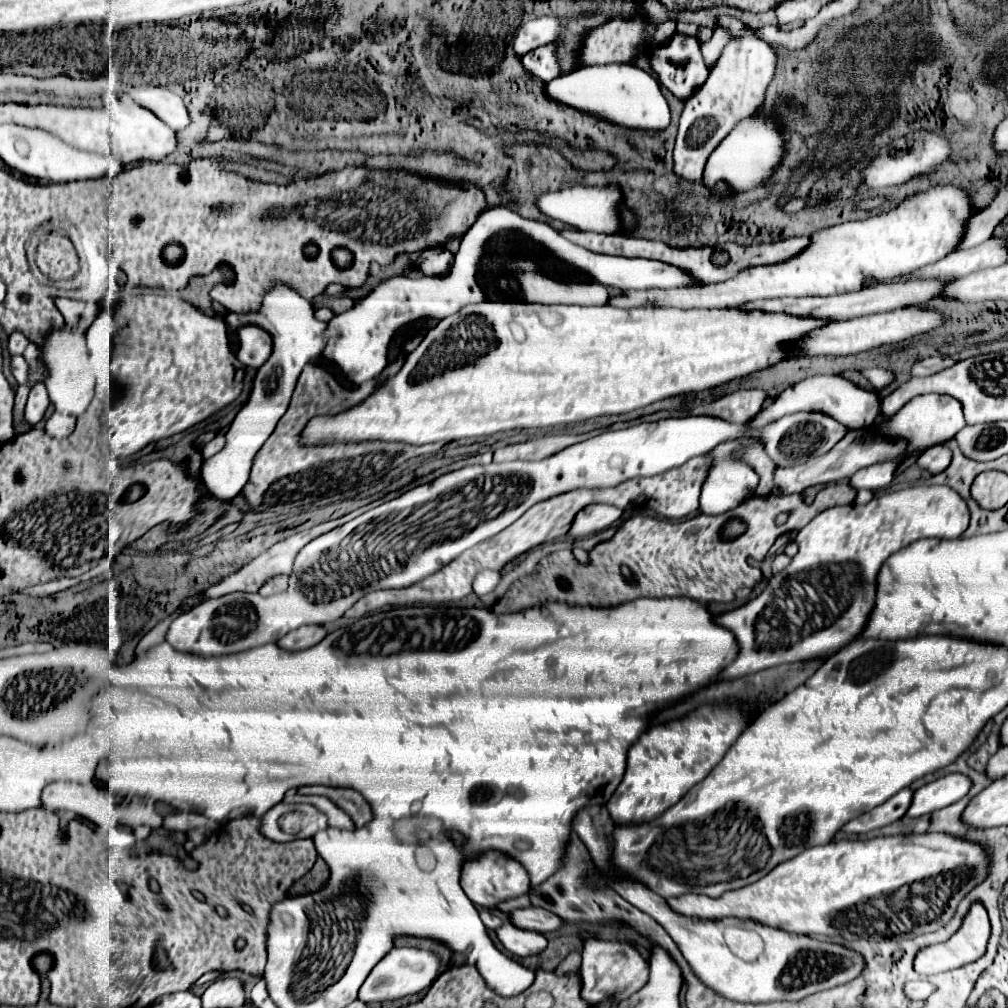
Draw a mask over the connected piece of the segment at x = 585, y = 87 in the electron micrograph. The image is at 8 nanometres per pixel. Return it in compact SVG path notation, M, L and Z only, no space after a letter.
M595 65L561 75L547 83L547 95L579 111L605 117L611 123L635 129L665 129L669 125L669 105L661 95L657 79L633 65Z

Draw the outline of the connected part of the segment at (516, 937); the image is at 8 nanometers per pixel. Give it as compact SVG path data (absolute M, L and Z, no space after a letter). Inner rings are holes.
M503 923L497 931L499 941L503 943L503 947L519 957L525 955L537 955L547 947L547 939L541 933L531 933L531 931L521 931L517 927L513 927L511 923Z

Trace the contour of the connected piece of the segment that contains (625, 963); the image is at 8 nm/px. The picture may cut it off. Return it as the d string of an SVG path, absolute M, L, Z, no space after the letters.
M585 941L583 963L581 963L581 997L587 1003L613 1001L613 995L633 995L649 981L647 959L629 943L607 943L607 941Z

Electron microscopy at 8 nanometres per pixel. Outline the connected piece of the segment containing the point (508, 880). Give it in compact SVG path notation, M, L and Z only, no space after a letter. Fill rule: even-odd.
M491 849L487 853L481 853L481 855L467 859L463 863L461 887L473 903L477 903L481 907L495 907L499 901L507 901L507 899L513 899L513 897L527 893L529 891L529 873L513 857Z

